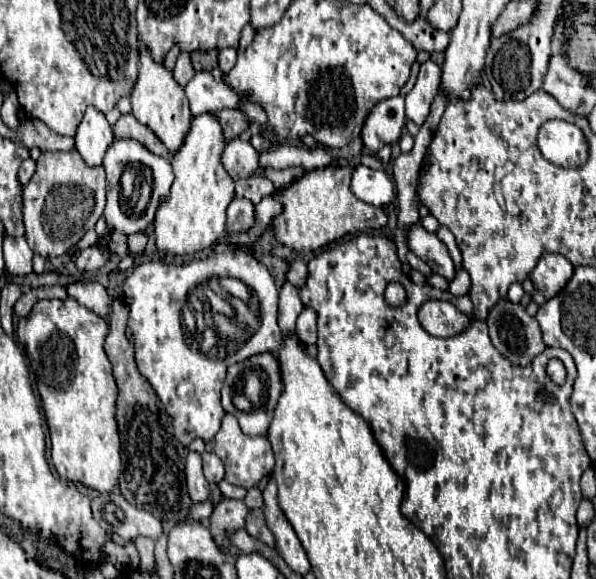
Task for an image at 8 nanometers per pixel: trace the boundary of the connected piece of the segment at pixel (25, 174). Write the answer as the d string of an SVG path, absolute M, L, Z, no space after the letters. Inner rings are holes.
M26 159L26 161L22 163L22 167L20 167L20 171L18 171L18 181L20 181L20 185L26 185L26 183L30 181L34 169L36 169L36 163L34 163L32 159Z

